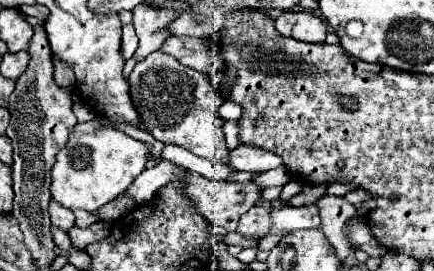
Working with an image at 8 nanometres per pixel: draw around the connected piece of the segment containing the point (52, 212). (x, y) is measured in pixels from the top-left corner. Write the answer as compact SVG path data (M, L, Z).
M53 198L49 202L49 208L47 210L49 210L49 216L51 216L51 224L53 226L57 226L61 230L69 230L69 228L75 226L75 214L69 208L65 208L59 202L55 202Z

